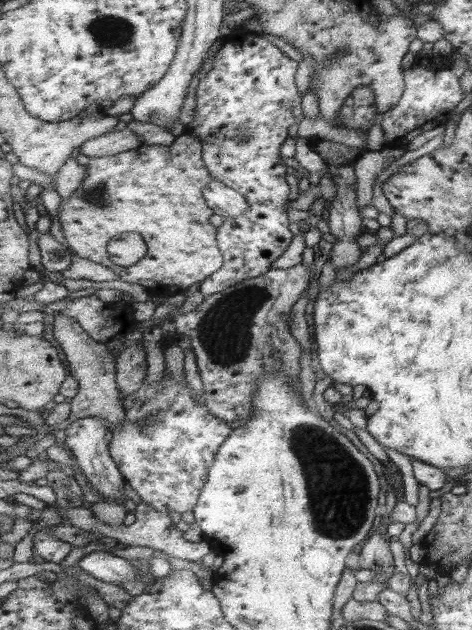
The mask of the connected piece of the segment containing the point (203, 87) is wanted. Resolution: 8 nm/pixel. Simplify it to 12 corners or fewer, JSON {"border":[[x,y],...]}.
{"border":[[232,33],[186,132],[251,209],[218,228],[205,297],[292,242],[280,146],[304,120],[298,62]]}

